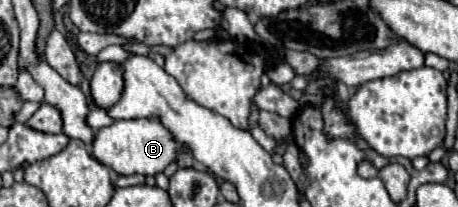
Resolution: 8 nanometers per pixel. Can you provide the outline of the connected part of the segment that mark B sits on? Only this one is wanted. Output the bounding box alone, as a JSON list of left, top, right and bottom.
[91,118,189,176]

